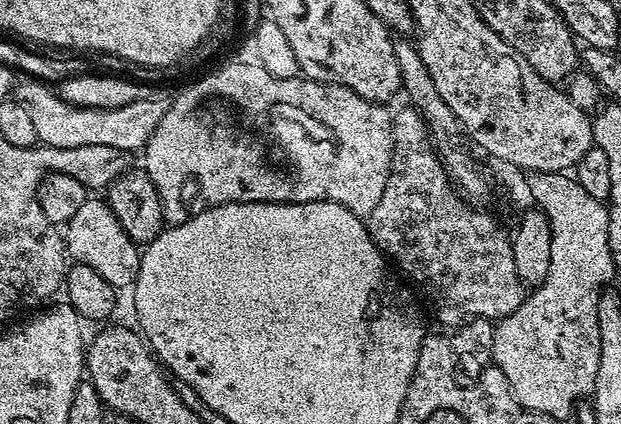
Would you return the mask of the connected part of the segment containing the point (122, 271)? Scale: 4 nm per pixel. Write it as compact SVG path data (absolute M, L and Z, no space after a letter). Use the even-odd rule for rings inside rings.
M88 197L72 219L65 224L65 230L67 253L74 262L97 269L97 273L101 273L101 277L105 277L105 281L109 281L109 285L116 289L130 288L134 284L135 278L139 276L140 248L131 240L129 233L125 231L106 201Z

